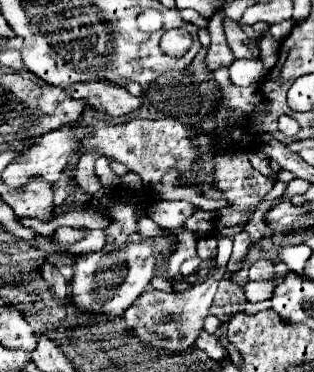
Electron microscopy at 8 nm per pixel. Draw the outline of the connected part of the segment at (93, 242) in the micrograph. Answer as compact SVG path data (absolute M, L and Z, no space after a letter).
M80 227L78 231L84 233L84 239L80 239L78 243L70 245L64 253L70 253L70 255L76 255L76 253L82 253L82 251L100 251L106 243L104 239L104 233L102 231L96 231L96 229L84 229Z

